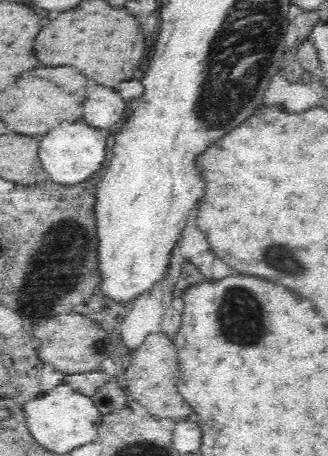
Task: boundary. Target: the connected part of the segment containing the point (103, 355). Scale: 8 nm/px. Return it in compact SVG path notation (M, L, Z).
M77 313L56 315L52 319L40 321L34 327L34 335L40 339L38 355L46 363L52 364L63 374L86 373L100 369L100 363L110 356L112 340L110 333L96 325L92 319Z

